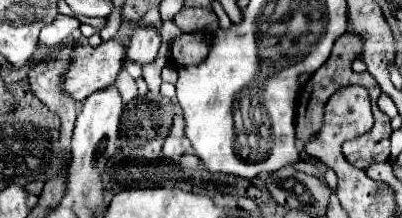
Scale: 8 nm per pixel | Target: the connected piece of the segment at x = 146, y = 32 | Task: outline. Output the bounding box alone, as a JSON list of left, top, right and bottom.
[128,26,160,64]

